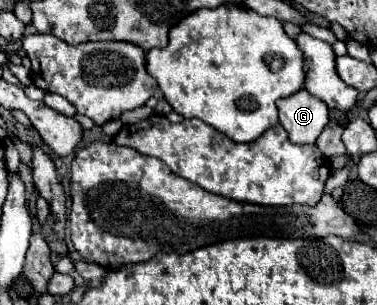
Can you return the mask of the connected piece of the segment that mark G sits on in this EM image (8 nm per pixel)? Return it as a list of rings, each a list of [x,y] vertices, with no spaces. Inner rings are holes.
[[[301,88],[295,94],[291,94],[289,98],[277,100],[277,108],[279,108],[279,122],[287,130],[289,140],[295,142],[295,144],[313,144],[313,142],[317,142],[319,134],[323,132],[323,128],[329,122],[329,108],[327,108],[327,104],[323,104],[323,100],[311,96],[305,88]]]

